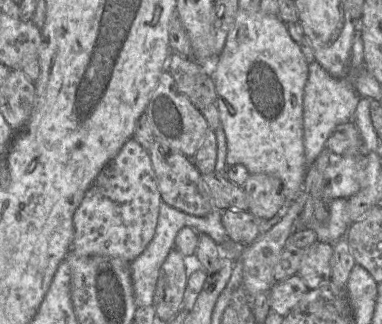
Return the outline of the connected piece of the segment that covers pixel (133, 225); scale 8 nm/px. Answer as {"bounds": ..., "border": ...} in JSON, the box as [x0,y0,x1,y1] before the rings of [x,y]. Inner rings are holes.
{"bounds":[70,138,161,261],"border":[[[134,138],[103,167],[73,214],[70,251],[82,256],[109,256],[134,261],[152,240],[161,195],[150,155]]]}

